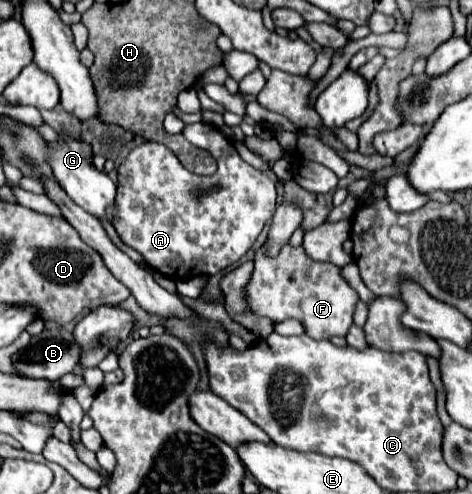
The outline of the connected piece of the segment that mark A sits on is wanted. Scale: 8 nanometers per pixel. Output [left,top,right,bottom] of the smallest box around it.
[107,121,277,281]

